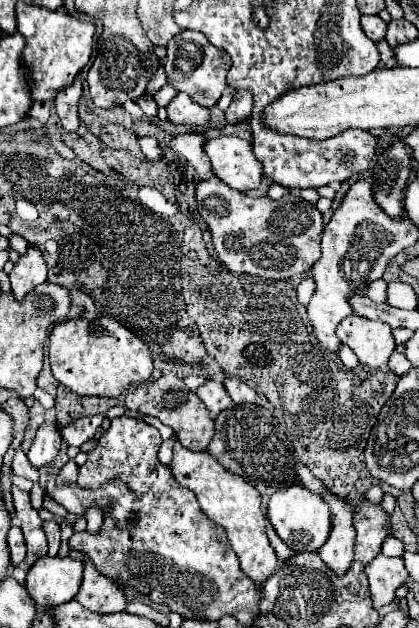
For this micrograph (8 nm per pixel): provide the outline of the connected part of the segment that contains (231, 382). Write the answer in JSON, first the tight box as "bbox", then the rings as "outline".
{"bbox":[224,377,256,403],"outline":[[[226,377],[224,387],[234,403],[254,403],[254,399],[256,399],[256,391],[238,379]]]}

